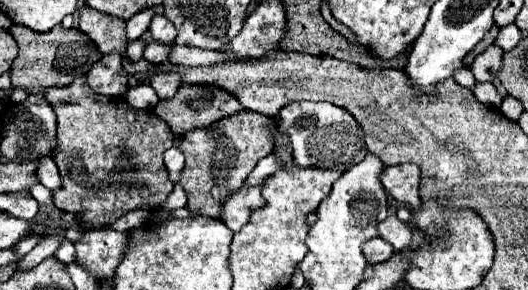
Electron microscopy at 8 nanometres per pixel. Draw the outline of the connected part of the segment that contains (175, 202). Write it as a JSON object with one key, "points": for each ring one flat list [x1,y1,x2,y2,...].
{"points":[[175,184,173,192,167,196,167,202,165,202,161,208,163,208,163,210,175,210,175,208,183,208,185,204,187,204,185,190,183,190,179,184]]}

